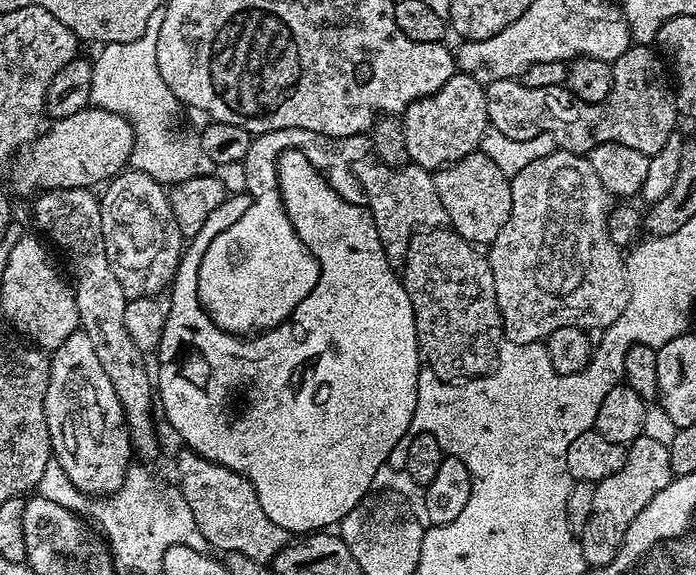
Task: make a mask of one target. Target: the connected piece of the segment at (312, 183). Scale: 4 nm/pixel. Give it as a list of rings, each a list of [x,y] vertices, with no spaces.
[[[304,155],[300,160],[300,188],[280,188],[282,212],[286,220],[292,223],[289,224],[291,231],[298,234],[298,238],[312,251],[312,256],[320,266],[320,277],[314,290],[310,290],[310,294],[302,298],[302,302],[283,324],[249,336],[226,334],[223,328],[218,328],[216,323],[209,319],[197,297],[184,296],[181,299],[182,308],[172,307],[170,318],[166,318],[166,330],[162,330],[158,349],[160,365],[154,368],[154,392],[158,397],[159,411],[160,408],[164,411],[169,426],[180,435],[183,447],[246,477],[258,494],[258,502],[262,502],[262,510],[266,510],[266,518],[270,518],[270,522],[278,522],[278,526],[285,528],[289,534],[311,534],[331,529],[339,525],[343,517],[369,495],[368,487],[375,482],[380,467],[387,462],[388,455],[396,447],[399,449],[402,441],[409,435],[416,405],[418,374],[422,367],[410,298],[397,269],[396,272],[392,269],[395,268],[393,261],[389,260],[384,252],[382,242],[378,238],[378,230],[368,214],[367,207],[360,205],[359,208],[358,205],[343,200],[328,185],[327,178],[316,173],[315,167],[317,168],[317,165]]]

